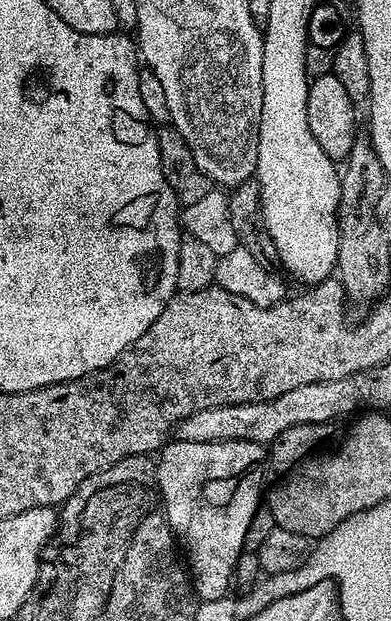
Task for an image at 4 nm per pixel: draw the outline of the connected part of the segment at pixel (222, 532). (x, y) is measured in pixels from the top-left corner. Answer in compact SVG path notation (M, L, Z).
M173 439L159 450L155 484L161 508L183 550L193 591L201 601L230 596L235 563L246 552L247 527L263 501L266 465L266 446L254 441L187 443Z

